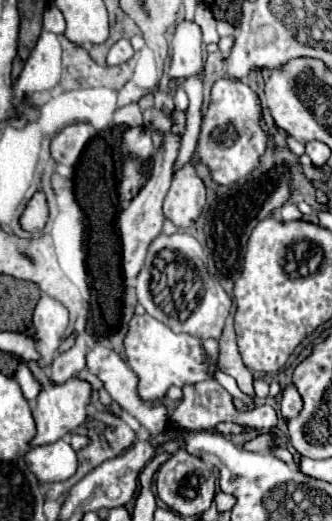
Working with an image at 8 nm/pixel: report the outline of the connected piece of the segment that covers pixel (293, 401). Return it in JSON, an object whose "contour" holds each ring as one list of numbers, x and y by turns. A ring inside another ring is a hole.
{"contour":[[287,386,283,390,283,400,281,400,281,416,283,416,283,420,291,420,291,418,299,416,301,408,303,408,303,400,301,400,297,388]]}

